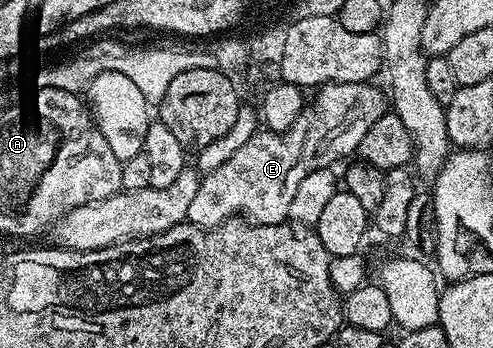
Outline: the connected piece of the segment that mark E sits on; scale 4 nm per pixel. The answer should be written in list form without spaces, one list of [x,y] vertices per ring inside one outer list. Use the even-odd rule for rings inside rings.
[[[344,82],[343,84],[324,84],[313,93],[314,101],[307,103],[302,112],[292,122],[292,126],[286,132],[272,132],[259,130],[245,142],[236,154],[228,158],[226,162],[214,172],[205,173],[201,177],[196,198],[188,206],[186,220],[195,224],[198,228],[215,228],[223,224],[225,220],[237,217],[241,214],[245,219],[255,224],[281,224],[289,217],[292,198],[296,198],[296,189],[312,170],[320,170],[337,165],[337,160],[350,156],[362,147],[364,134],[376,122],[376,118],[384,115],[388,108],[388,100],[382,97],[378,88],[367,82]]]

